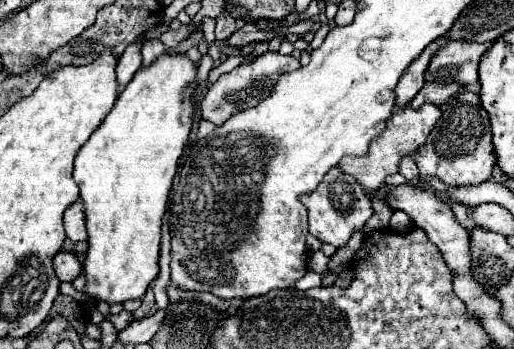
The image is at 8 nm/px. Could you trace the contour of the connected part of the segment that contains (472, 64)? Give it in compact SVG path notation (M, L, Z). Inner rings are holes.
M453 40L445 44L431 60L427 68L427 82L441 82L441 84L459 84L469 86L479 82L479 62L481 56L493 46L493 42L459 42Z

